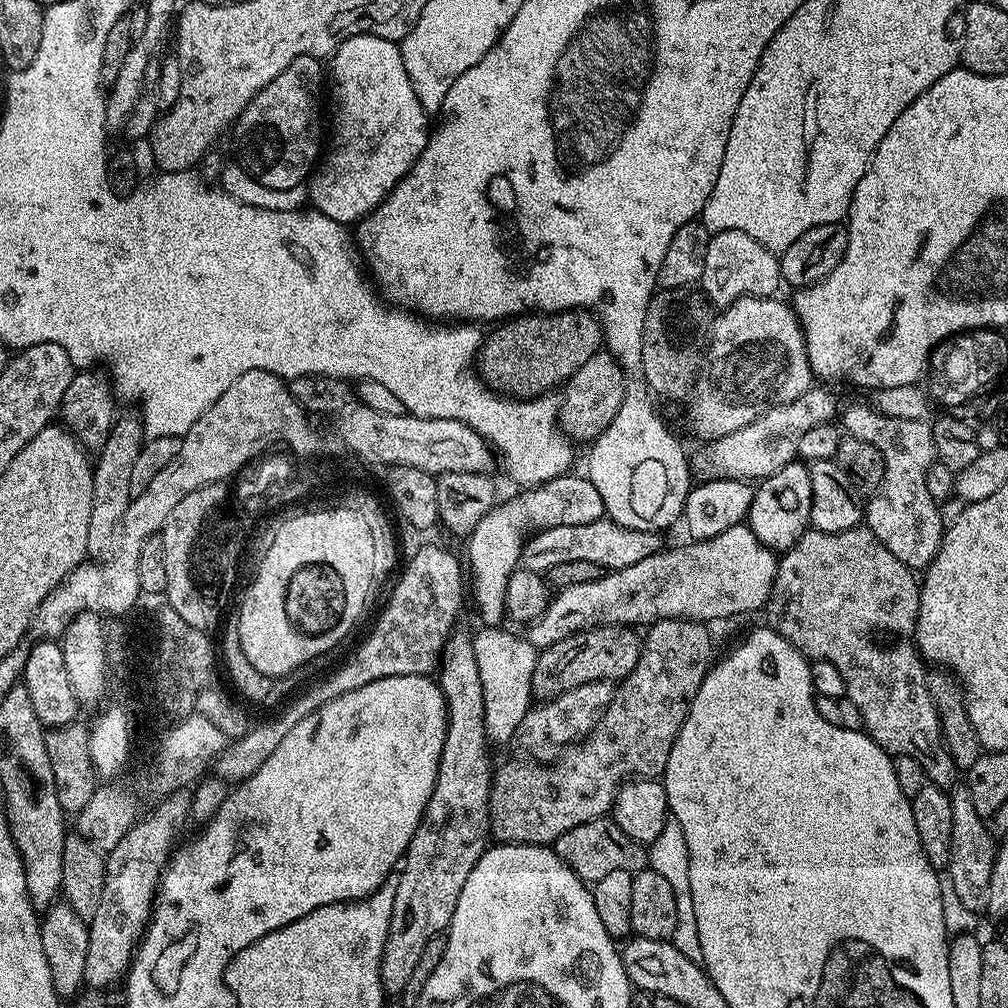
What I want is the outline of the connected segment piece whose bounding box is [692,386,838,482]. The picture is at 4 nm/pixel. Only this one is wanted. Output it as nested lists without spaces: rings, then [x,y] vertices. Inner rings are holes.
[[[813,386],[806,394],[766,410],[754,422],[740,430],[713,439],[704,452],[692,464],[693,473],[701,479],[737,479],[759,482],[782,470],[782,466],[797,459],[798,441],[806,430],[813,426],[831,424],[837,419],[836,400],[827,392],[827,387]]]

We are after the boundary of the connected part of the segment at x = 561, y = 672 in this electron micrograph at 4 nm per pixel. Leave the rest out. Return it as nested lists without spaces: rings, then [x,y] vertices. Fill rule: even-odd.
[[[606,624],[586,632],[575,632],[570,638],[562,638],[562,642],[554,642],[554,646],[543,649],[535,657],[532,666],[533,697],[543,702],[554,699],[558,694],[566,694],[566,690],[574,690],[574,686],[582,686],[586,682],[619,682],[630,674],[630,670],[634,670],[641,643],[641,633],[635,627],[623,624]]]

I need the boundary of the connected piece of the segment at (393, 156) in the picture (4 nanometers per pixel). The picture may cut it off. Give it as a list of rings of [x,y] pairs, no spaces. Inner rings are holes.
[[[351,36],[336,47],[330,63],[330,84],[332,80],[332,96],[336,99],[332,145],[327,145],[322,159],[313,167],[306,187],[315,211],[352,226],[370,215],[412,169],[428,141],[430,116],[418,102],[414,86],[410,86],[410,74],[406,74],[397,41]]]

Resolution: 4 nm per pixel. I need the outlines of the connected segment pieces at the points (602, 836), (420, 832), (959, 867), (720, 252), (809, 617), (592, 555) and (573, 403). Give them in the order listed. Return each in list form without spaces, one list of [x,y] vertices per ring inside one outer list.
[[[609,817],[591,819],[590,822],[566,831],[556,839],[554,851],[574,870],[576,876],[587,884],[600,881],[611,871],[626,870],[635,874],[649,865],[647,847],[623,834],[622,828]]]
[[[453,631],[448,639],[438,669],[438,683],[448,707],[448,729],[446,742],[442,746],[442,758],[438,762],[438,778],[434,782],[430,802],[426,802],[426,810],[418,822],[418,830],[414,830],[414,838],[410,838],[410,846],[403,854],[402,867],[399,869],[400,881],[394,884],[394,910],[390,914],[390,930],[386,934],[386,946],[382,950],[380,963],[380,981],[385,993],[392,998],[399,997],[406,982],[410,982],[410,973],[418,963],[426,942],[441,935],[452,923],[452,915],[458,906],[458,894],[462,894],[462,886],[466,886],[470,870],[474,870],[478,858],[482,858],[490,844],[488,799],[492,789],[494,763],[488,757],[490,741],[484,725],[482,680],[478,678],[478,664],[474,662],[476,645],[473,637],[460,631]]]
[[[960,786],[951,793],[952,809],[954,810],[954,830],[950,838],[952,853],[948,859],[946,874],[954,881],[954,890],[958,898],[969,910],[977,914],[986,909],[986,893],[990,887],[990,870],[994,866],[997,841],[986,830],[982,818],[978,818],[978,810],[974,810],[974,802],[970,800],[967,787]]]
[[[742,230],[717,232],[708,242],[700,284],[703,295],[716,306],[733,304],[744,296],[772,296],[775,288],[782,284],[777,253],[750,238],[750,234],[742,234]]]
[[[866,526],[842,530],[841,532],[809,530],[804,532],[802,538],[798,538],[798,542],[794,542],[794,546],[790,546],[787,552],[779,557],[774,586],[770,590],[766,605],[766,613],[768,612],[766,624],[767,627],[774,629],[782,638],[790,641],[802,655],[808,657],[809,661],[825,660],[826,662],[832,662],[838,668],[839,673],[842,674],[842,681],[845,682],[844,695],[850,698],[850,702],[854,702],[854,706],[858,706],[858,711],[862,714],[863,731],[868,733],[869,738],[883,752],[888,753],[891,757],[909,756],[916,759],[922,765],[922,770],[926,770],[929,784],[937,784],[939,788],[952,790],[958,784],[958,781],[956,781],[958,769],[956,763],[950,758],[948,747],[944,744],[938,710],[930,698],[926,664],[916,650],[916,623],[918,622],[919,609],[920,584],[918,583],[917,573],[913,569],[907,568],[894,554],[890,554],[890,550],[886,550],[886,546],[882,546],[882,542],[878,542],[876,535]]]
[[[609,518],[585,525],[554,526],[535,533],[523,547],[522,564],[532,572],[547,573],[561,562],[594,562],[601,570],[634,566],[650,554],[661,551],[660,532],[626,529]]]
[[[606,350],[596,352],[594,358],[587,360],[583,366],[578,366],[576,373],[563,385],[564,397],[561,395],[558,400],[559,423],[573,441],[593,442],[610,426],[623,404],[623,380],[619,362]]]

